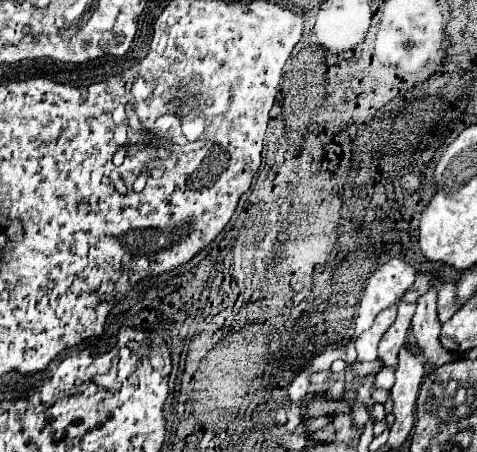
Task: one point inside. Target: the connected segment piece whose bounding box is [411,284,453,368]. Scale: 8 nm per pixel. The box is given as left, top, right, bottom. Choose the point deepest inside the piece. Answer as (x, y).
(426, 327)

